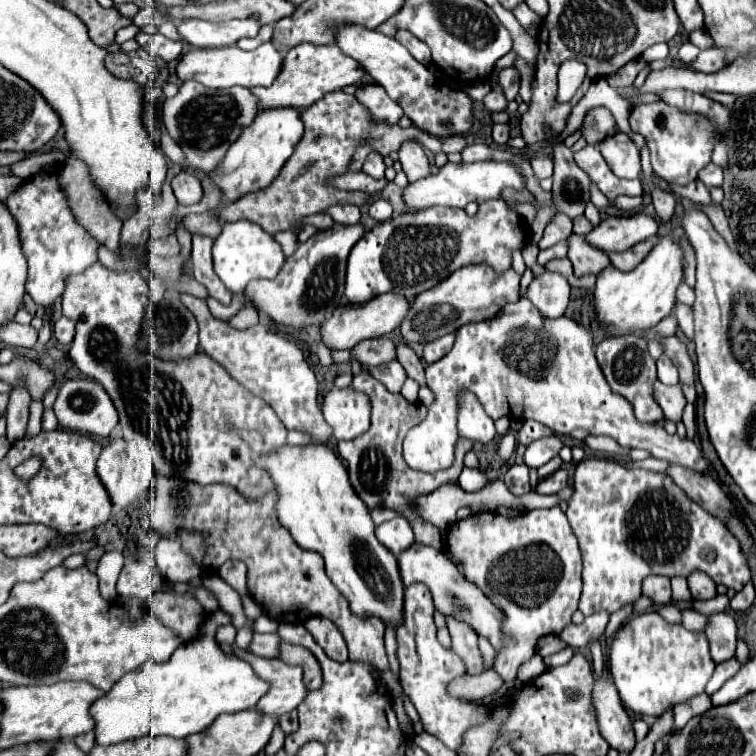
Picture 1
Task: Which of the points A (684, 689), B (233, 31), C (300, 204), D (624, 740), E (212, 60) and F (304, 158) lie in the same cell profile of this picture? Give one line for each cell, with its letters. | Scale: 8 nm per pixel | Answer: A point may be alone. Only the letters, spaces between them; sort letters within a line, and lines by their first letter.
A
B
C F
D
E

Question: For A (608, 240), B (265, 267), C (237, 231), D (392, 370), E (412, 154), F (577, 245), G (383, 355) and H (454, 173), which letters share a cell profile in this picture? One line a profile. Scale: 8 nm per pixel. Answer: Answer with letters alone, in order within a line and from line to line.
A
B C
D
E
F
G
H

